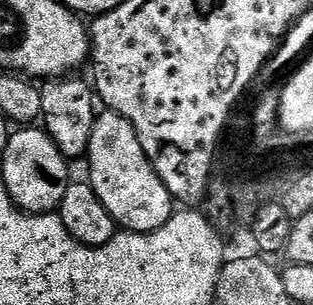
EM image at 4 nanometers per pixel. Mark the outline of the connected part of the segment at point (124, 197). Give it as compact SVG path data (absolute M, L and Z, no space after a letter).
M103 110L95 118L89 159L88 182L122 231L137 231L140 235L147 235L170 220L176 210L176 200L168 193L164 181L160 181L144 149L140 149L138 135L127 119L108 110Z

